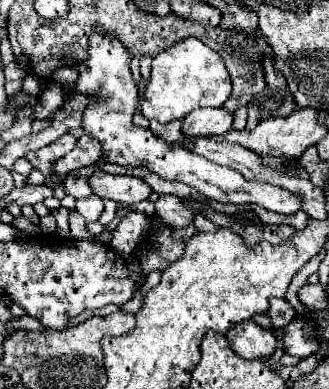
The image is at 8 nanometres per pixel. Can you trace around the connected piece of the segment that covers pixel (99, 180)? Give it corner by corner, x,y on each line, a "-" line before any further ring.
95,170
89,178
91,190
101,200
115,200
125,204
139,204
153,192
149,184
135,176
115,176
103,170

